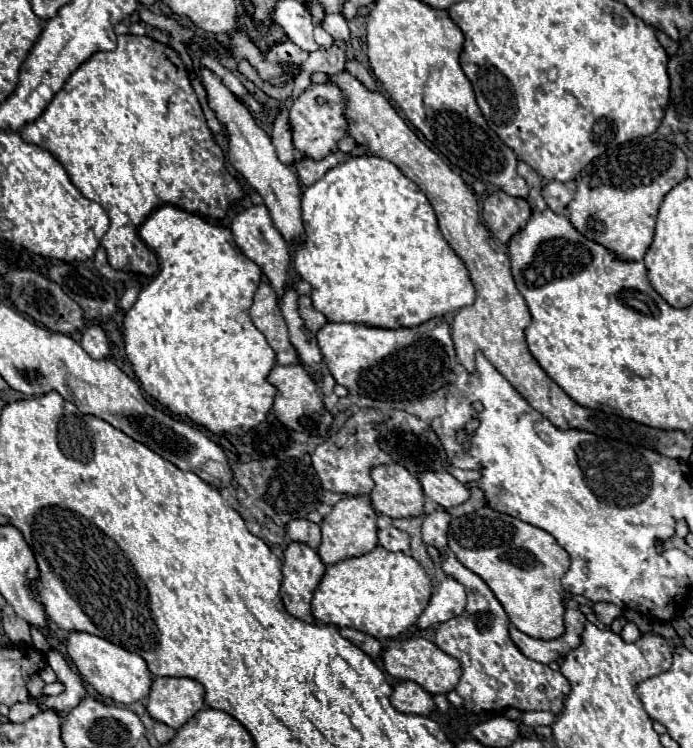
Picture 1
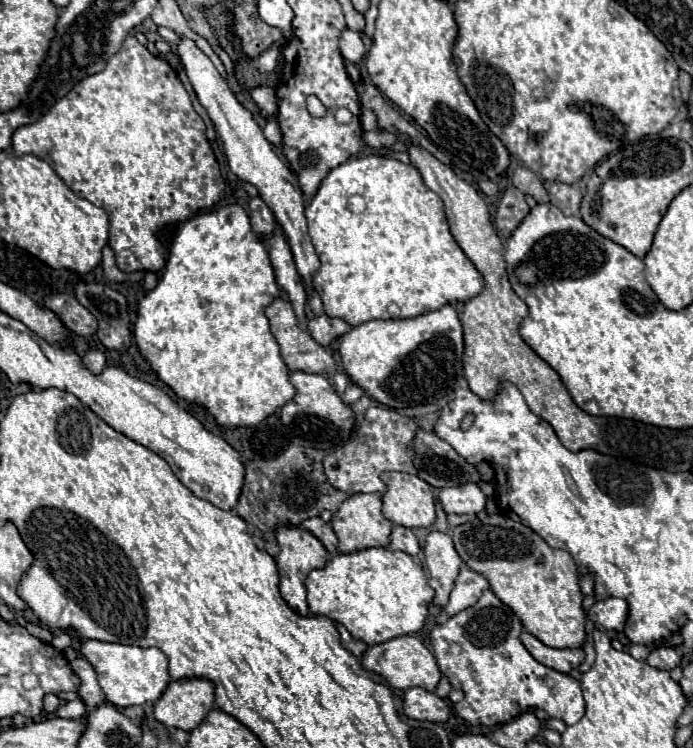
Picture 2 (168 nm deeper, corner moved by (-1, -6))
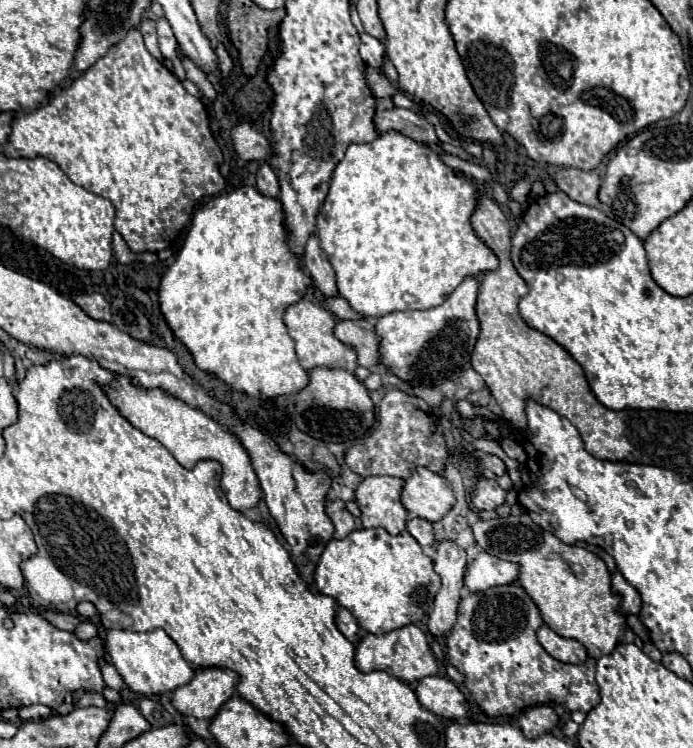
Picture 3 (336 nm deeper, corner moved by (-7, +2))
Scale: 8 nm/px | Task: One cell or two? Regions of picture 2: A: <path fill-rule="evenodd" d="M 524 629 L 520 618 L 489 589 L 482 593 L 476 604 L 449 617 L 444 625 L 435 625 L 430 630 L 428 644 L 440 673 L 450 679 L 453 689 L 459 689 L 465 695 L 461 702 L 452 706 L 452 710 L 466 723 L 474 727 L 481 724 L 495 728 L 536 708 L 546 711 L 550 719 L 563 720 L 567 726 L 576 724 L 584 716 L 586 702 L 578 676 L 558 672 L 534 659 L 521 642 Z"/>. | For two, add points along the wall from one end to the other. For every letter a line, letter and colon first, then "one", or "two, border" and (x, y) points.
A: one

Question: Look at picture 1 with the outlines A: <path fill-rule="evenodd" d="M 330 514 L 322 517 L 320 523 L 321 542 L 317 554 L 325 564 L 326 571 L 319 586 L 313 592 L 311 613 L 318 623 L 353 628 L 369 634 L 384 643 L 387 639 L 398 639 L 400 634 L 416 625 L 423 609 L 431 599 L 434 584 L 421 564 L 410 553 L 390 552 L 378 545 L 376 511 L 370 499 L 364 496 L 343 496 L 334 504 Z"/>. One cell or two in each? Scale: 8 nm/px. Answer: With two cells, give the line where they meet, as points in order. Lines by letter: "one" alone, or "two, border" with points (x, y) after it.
A: two, border (378, 545), (357, 557), (346, 557), (326, 567)

